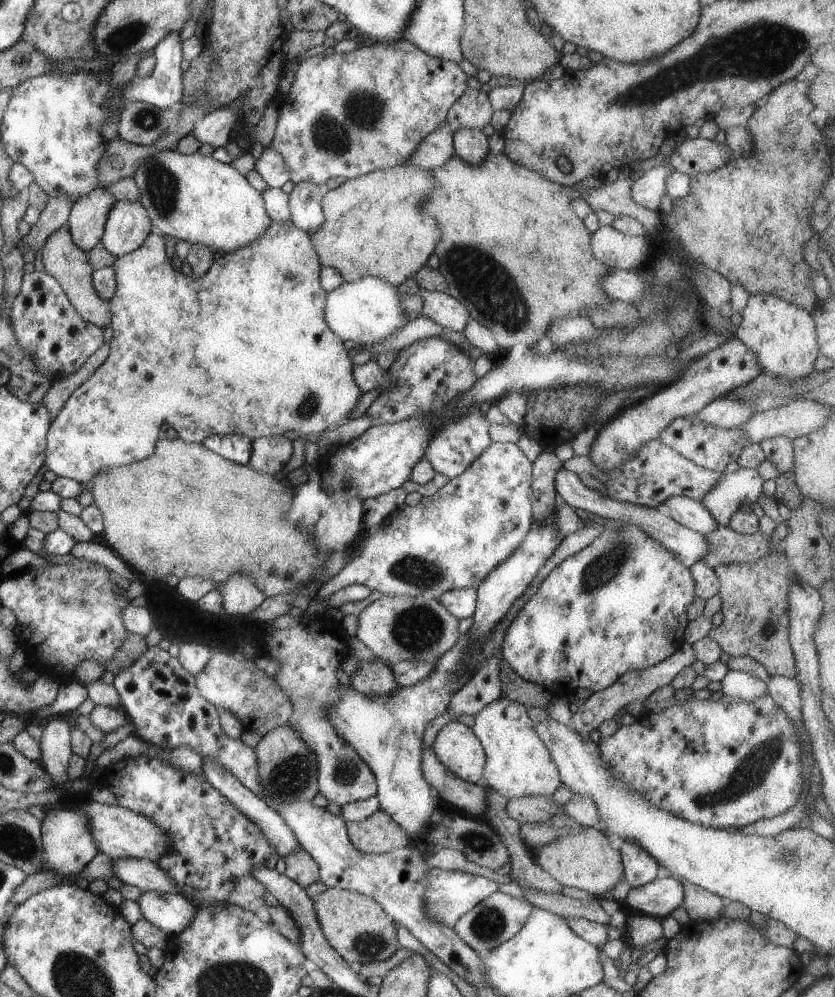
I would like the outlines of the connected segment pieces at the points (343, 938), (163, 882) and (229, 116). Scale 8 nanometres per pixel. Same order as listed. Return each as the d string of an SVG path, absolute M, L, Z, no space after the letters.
M328 888L313 903L318 924L334 951L353 967L384 962L401 948L395 922L371 897L358 892Z
M118 858L112 861L112 872L114 877L118 878L123 884L136 886L143 892L178 892L182 894L180 886L158 866L150 860L140 860L140 858Z
M230 106L218 107L212 114L207 114L191 131L200 144L208 143L213 148L224 147L229 140L230 130L236 124L236 110Z

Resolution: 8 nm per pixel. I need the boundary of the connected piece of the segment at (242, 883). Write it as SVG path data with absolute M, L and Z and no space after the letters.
M244 876L242 880L238 880L236 886L232 886L234 890L230 890L228 896L228 903L236 904L240 908L244 908L253 914L260 914L266 912L266 888L260 884L256 878L252 876Z

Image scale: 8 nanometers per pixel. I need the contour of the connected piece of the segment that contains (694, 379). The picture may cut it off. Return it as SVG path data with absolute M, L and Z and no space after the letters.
M736 337L727 340L722 346L714 348L712 352L704 354L693 362L680 380L662 390L657 390L654 396L648 399L628 405L619 415L599 428L588 455L589 459L603 470L616 470L630 456L636 454L636 450L640 448L638 444L644 444L646 440L657 440L662 428L672 420L700 412L710 402L720 399L724 394L734 392L738 386L744 386L761 375L762 370L758 368L758 360L752 352L748 352L746 344L742 344L742 340Z

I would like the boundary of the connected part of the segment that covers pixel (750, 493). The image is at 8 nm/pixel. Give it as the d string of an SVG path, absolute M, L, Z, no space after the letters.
M740 468L732 474L725 471L701 502L716 518L719 527L726 527L742 504L758 502L764 482L756 468Z

